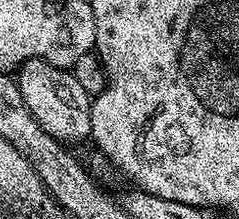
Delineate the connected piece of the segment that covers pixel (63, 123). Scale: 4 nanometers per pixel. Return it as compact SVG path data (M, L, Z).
M43 59L24 61L16 72L16 82L28 113L36 117L40 129L67 145L86 139L90 133L90 105L92 96L84 91L73 70L57 67Z

